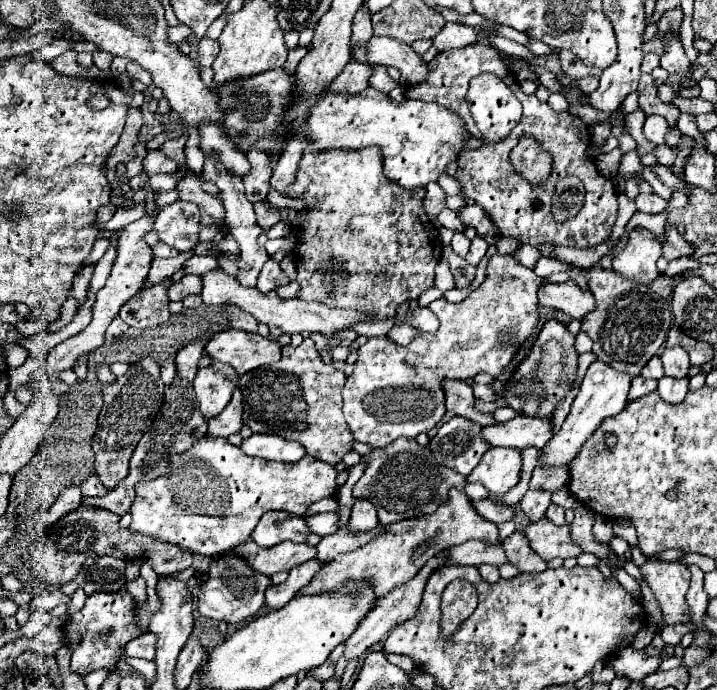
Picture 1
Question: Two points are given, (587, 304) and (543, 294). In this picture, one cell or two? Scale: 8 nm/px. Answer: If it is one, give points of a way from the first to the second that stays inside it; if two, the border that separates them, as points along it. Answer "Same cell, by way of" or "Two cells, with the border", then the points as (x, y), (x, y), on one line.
Same cell, by way of (564, 303)

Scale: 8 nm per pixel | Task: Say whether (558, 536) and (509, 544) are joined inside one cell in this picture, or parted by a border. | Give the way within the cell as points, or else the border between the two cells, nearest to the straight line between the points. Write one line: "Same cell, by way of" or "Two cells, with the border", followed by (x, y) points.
Two cells, with the border (523, 532), (528, 538), (532, 549), (544, 561), (548, 562)

